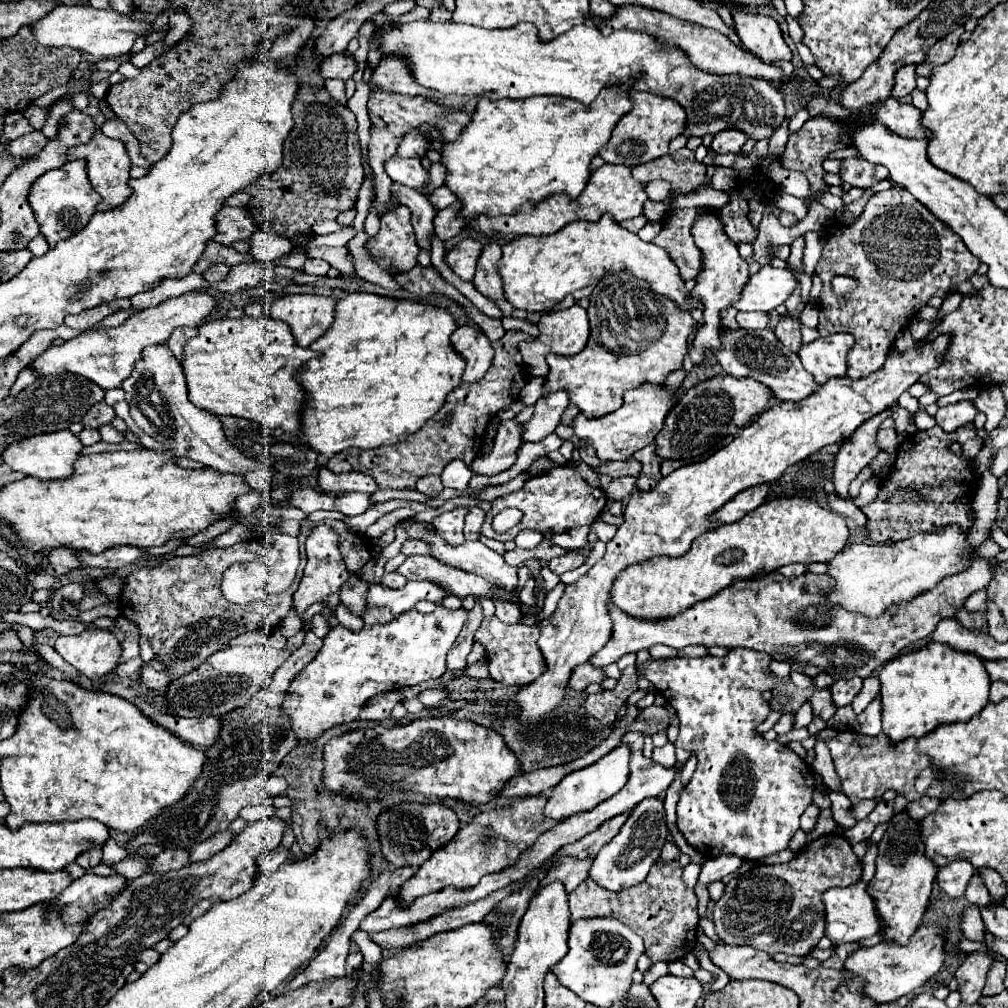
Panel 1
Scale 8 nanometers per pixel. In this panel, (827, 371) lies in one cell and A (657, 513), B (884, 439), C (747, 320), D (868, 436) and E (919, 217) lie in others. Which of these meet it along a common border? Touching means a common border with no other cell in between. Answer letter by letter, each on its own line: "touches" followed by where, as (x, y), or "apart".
A: touches (832, 377)
B: apart
C: apart
D: apart
E: touches (848, 350)

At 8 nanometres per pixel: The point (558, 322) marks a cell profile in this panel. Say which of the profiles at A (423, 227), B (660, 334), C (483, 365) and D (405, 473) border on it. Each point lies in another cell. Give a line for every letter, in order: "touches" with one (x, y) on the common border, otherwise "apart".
A: apart
B: touches (572, 354)
C: apart
D: touches (521, 355)

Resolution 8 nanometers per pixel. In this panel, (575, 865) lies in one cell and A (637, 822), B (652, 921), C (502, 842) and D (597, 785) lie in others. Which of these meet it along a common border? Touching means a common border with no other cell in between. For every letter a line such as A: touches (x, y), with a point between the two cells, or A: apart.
A: touches (590, 866)
B: touches (577, 885)
C: apart
D: apart

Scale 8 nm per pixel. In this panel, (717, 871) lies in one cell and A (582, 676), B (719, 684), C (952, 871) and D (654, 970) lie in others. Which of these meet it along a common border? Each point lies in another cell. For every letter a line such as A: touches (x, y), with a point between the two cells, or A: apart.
A: apart
B: touches (726, 854)
C: apart
D: apart

